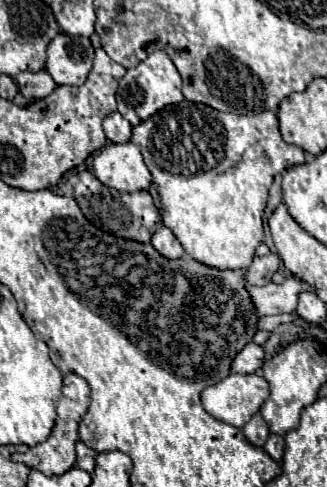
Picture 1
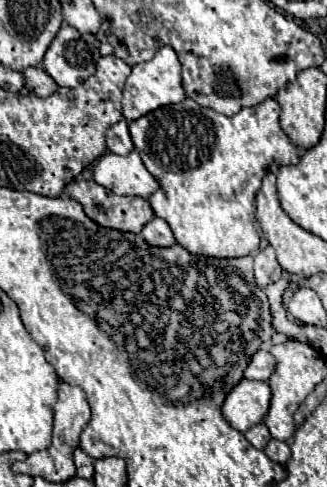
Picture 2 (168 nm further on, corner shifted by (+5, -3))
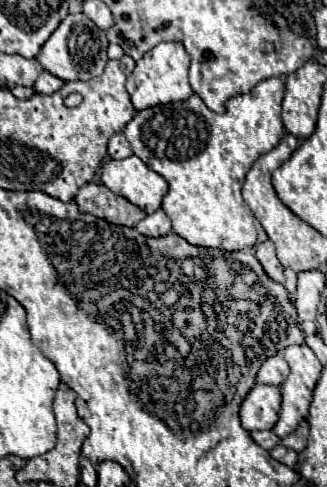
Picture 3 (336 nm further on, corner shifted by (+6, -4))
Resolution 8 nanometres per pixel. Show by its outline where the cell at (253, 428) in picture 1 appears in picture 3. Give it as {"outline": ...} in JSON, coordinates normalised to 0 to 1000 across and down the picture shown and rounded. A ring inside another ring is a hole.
{"outline":[[[771,885],[771,901],[807,918],[807,922],[838,922],[856,910],[856,897],[838,885]]]}

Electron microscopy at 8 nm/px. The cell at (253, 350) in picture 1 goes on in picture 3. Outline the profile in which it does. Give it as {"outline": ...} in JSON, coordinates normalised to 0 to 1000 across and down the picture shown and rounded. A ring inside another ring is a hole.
{"outline":[[[838,729],[807,741],[807,749],[789,762],[783,786],[813,786],[813,791],[862,791],[875,778],[875,766],[887,766],[887,754],[875,749],[862,729]]]}

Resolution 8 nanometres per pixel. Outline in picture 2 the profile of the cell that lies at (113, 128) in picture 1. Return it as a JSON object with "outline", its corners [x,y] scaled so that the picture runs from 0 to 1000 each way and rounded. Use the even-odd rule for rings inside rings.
{"outline":[[[370,246],[358,255],[346,255],[333,267],[327,267],[327,308],[346,312],[346,316],[394,316],[407,308],[407,292],[401,292],[401,279],[394,279],[394,263],[388,263],[388,251]]]}

